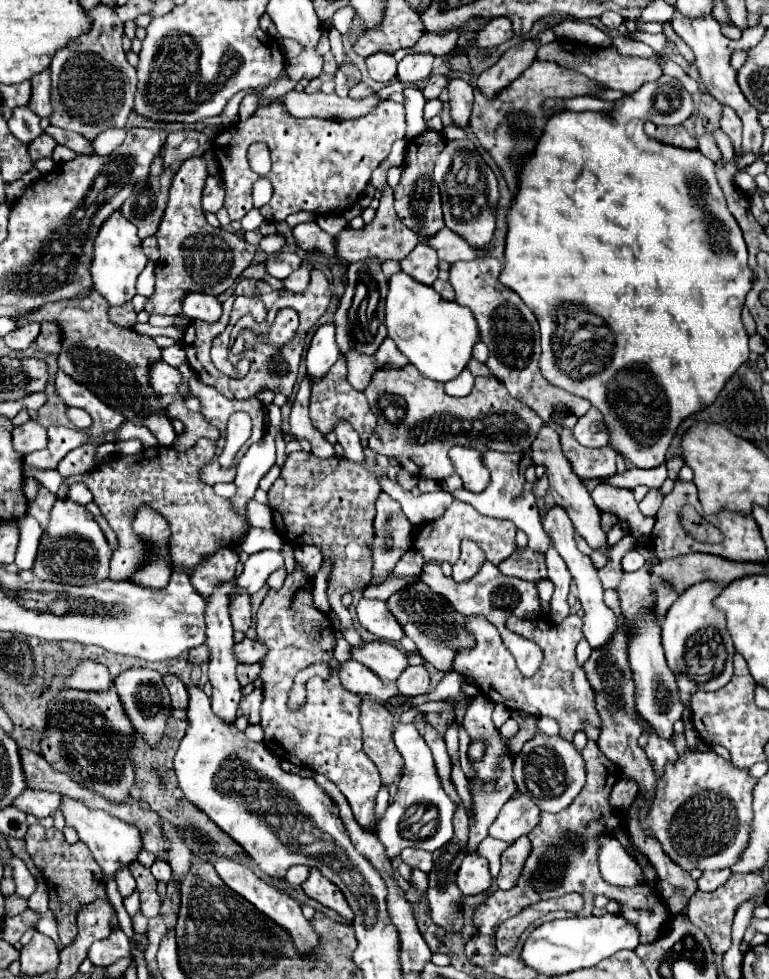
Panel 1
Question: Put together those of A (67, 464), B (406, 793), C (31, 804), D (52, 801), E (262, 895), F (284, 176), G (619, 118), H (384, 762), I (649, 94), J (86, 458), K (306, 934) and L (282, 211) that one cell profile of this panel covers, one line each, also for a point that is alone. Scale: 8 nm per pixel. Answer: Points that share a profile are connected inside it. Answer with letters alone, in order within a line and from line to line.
A J
B
C D
E K
F L
G I
H

